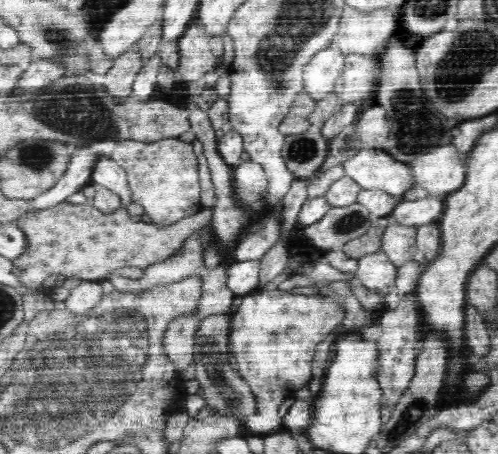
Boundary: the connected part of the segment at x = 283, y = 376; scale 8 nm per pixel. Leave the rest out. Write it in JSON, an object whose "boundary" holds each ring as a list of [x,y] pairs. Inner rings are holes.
{"boundary":[[[276,289],[272,293],[245,294],[230,318],[229,351],[236,358],[240,377],[250,386],[257,407],[244,425],[250,433],[262,436],[281,431],[283,419],[278,409],[282,401],[310,383],[312,359],[316,355],[314,347],[326,339],[330,331],[342,325],[344,307],[320,293],[292,295]],[[266,313],[270,313],[270,317]]]}

